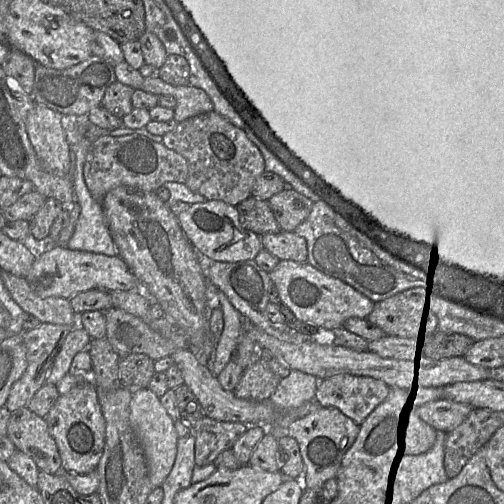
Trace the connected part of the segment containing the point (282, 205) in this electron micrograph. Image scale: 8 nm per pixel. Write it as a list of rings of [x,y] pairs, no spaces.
[[[294,189],[273,195],[268,203],[283,231],[292,232],[310,215],[314,202]]]

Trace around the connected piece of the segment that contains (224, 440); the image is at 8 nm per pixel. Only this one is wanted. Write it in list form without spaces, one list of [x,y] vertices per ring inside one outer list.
[[[203,416],[193,428],[195,464],[202,467],[213,463],[221,452],[231,449],[248,428],[243,423],[218,421]]]

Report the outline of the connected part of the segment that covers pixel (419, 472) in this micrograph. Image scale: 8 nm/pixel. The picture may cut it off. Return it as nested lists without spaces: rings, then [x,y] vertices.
[[[438,431],[432,448],[416,457],[416,471],[409,471],[408,467],[408,487],[413,498],[427,486],[441,484],[449,479],[444,467],[445,438],[446,433]]]

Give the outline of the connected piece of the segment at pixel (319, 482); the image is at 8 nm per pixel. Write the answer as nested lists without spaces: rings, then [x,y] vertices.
[[[319,407],[288,426],[287,436],[295,438],[299,444],[306,488],[322,487],[327,480],[336,478],[341,461],[355,442],[359,431],[360,425],[335,407]]]

